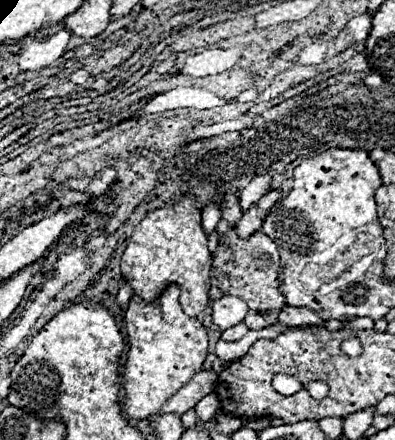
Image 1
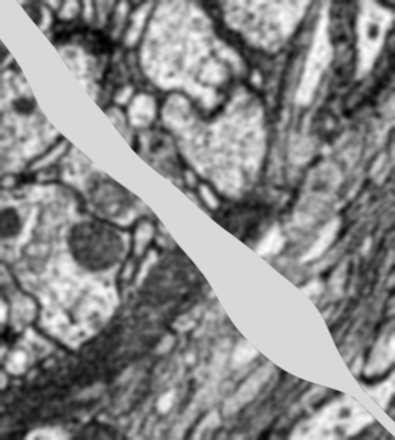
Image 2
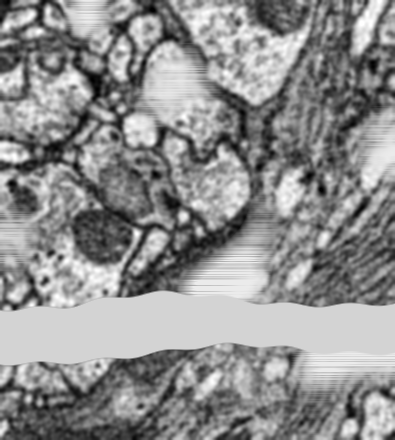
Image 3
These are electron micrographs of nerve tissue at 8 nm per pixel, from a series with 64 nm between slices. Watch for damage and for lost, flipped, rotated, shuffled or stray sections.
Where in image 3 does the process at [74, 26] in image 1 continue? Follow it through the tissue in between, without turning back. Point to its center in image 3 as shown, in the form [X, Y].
[383, 417]

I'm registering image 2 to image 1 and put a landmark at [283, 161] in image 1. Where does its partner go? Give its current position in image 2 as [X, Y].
[136, 300]

